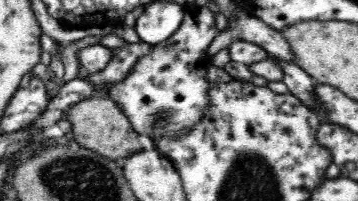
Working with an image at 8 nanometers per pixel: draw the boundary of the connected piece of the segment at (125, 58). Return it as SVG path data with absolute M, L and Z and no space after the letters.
M135 43L114 49L114 57L111 63L101 72L87 75L87 82L95 84L97 88L103 88L106 84L117 84L123 82L129 75L135 61L145 57L152 51L152 46L147 43Z

